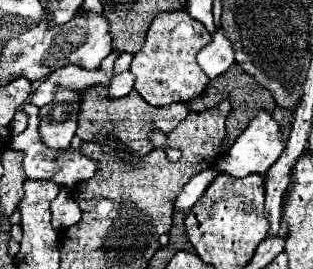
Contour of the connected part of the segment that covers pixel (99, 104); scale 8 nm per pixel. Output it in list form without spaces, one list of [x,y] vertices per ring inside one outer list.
[[[94,85],[90,89],[82,91],[82,109],[80,109],[80,127],[76,135],[82,141],[92,143],[108,143],[108,145],[120,145],[126,153],[132,153],[136,157],[142,157],[154,149],[154,143],[150,141],[152,129],[162,131],[164,135],[172,133],[188,115],[188,109],[184,103],[172,103],[168,107],[152,107],[148,105],[138,91],[128,93],[126,97],[108,97],[108,91],[102,85]]]

